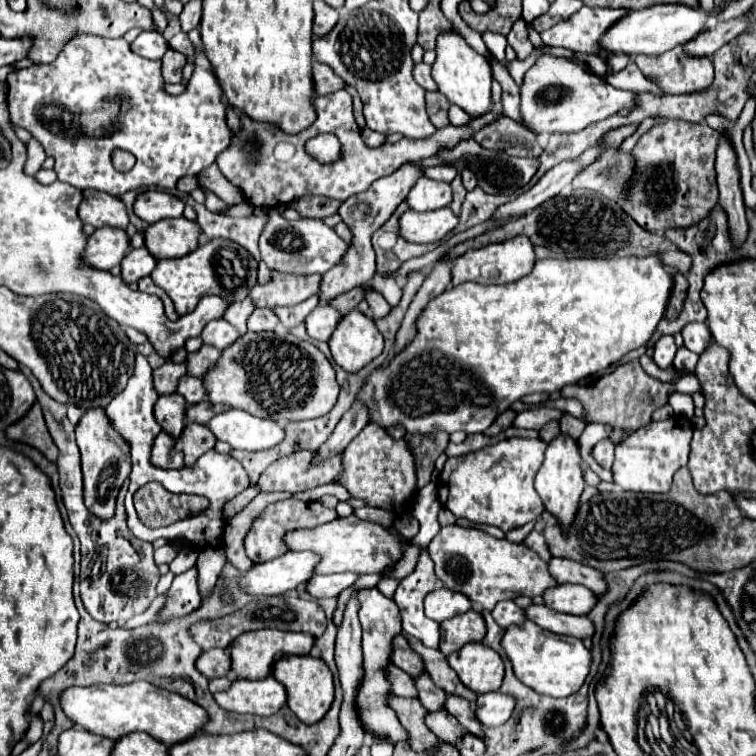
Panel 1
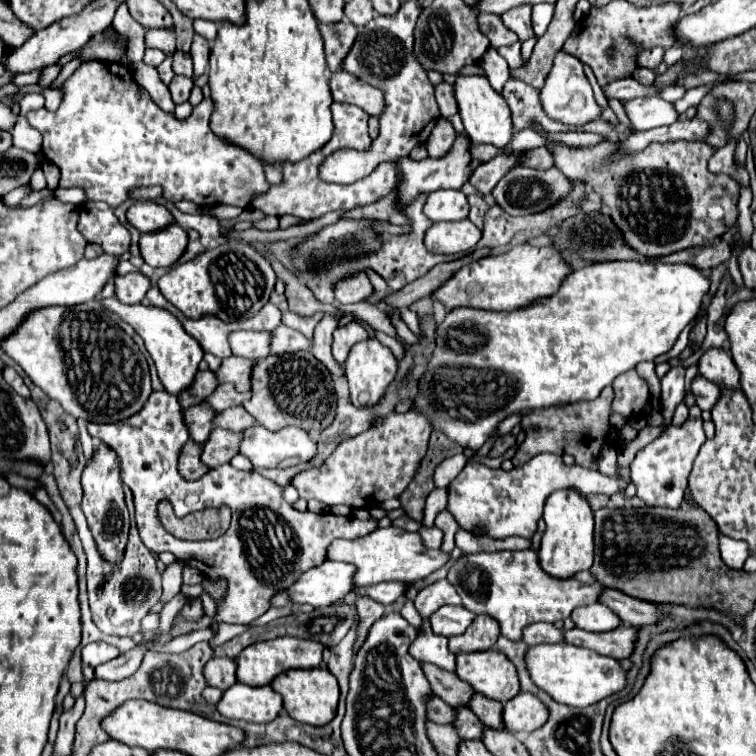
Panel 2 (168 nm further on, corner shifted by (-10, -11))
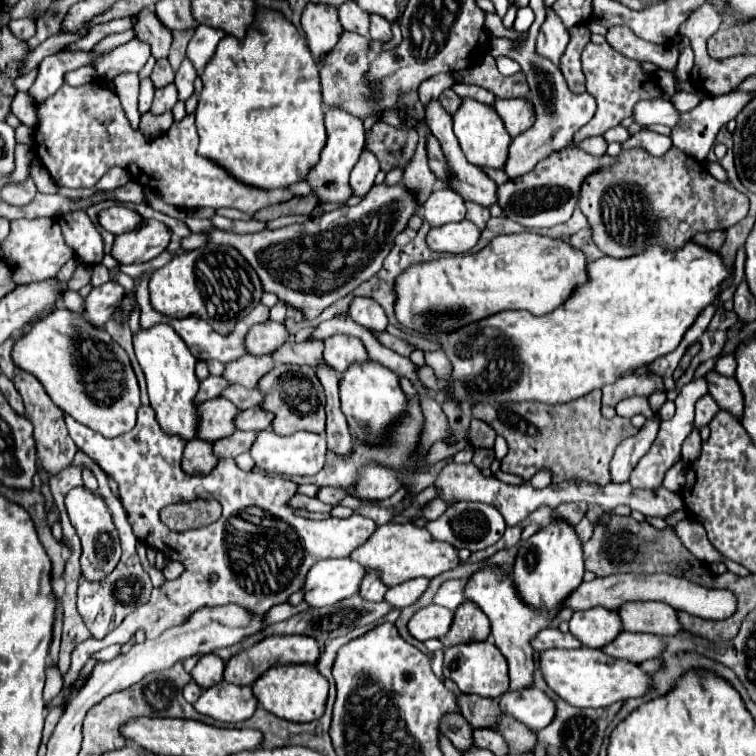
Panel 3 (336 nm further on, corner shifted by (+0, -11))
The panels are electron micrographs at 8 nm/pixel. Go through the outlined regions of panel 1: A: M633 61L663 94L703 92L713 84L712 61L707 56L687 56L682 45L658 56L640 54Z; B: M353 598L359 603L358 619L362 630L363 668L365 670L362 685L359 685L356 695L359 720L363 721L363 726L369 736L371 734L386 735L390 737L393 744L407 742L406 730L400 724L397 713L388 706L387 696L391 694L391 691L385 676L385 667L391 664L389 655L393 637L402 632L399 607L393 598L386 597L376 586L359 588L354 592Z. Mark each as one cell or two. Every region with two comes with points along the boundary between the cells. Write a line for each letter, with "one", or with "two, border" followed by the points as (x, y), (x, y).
A: one
B: one

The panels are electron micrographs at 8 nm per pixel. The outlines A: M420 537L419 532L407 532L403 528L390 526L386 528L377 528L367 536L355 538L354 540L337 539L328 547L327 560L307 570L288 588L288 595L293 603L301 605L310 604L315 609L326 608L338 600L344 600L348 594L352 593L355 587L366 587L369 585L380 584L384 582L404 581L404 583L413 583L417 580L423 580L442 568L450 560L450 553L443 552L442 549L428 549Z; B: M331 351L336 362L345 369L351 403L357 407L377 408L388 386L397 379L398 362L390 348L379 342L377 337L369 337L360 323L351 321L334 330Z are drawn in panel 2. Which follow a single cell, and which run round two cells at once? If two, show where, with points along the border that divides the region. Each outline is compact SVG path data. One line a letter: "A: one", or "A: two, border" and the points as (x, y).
A: two, border (327, 559), (351, 563), (356, 568), (353, 575), (355, 586)
B: two, border (369, 337), (358, 341), (349, 350), (344, 365)

